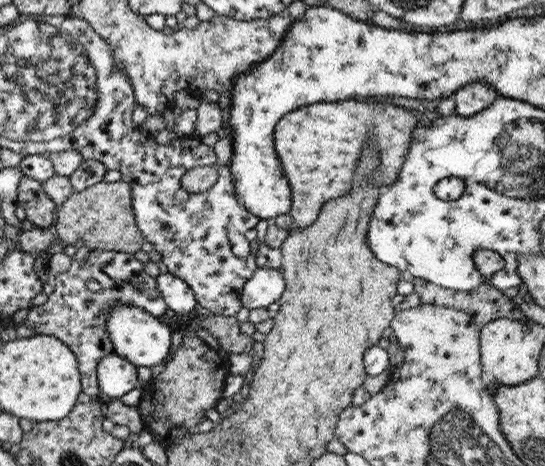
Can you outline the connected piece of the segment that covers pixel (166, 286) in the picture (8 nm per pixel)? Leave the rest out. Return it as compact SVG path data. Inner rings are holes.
M161 273L156 276L155 282L166 308L177 314L185 314L197 309L194 292L184 280L169 273Z

